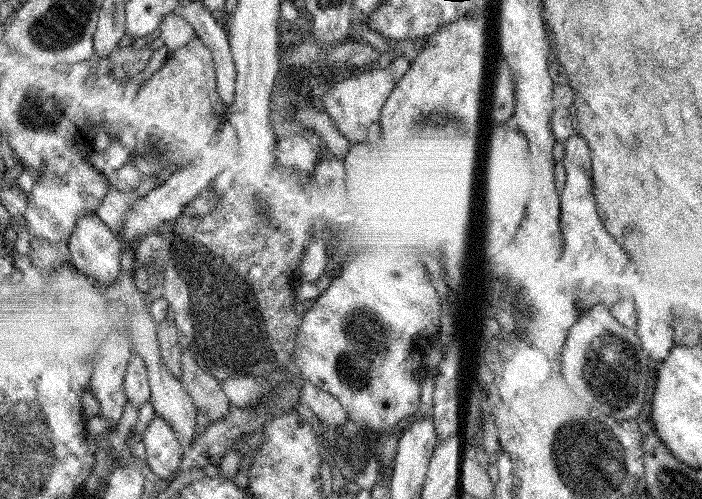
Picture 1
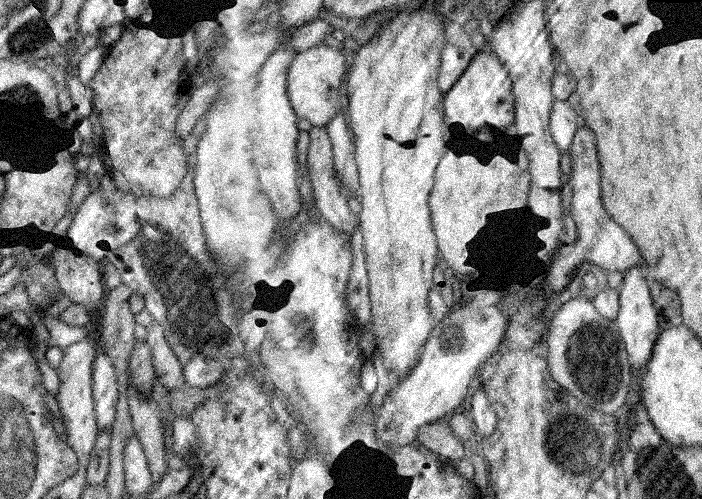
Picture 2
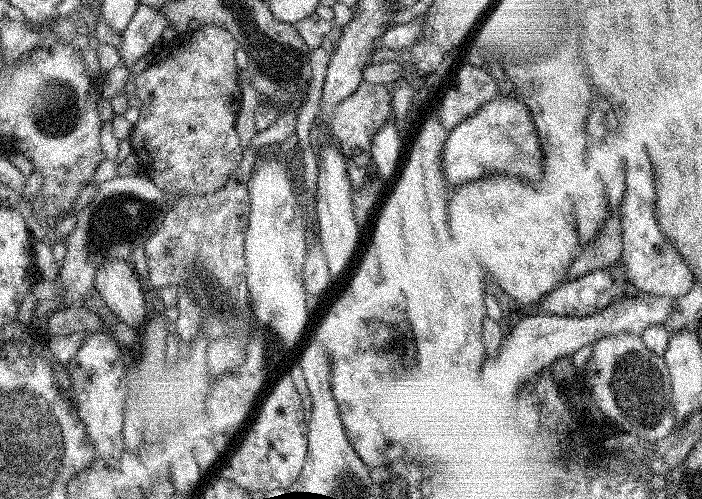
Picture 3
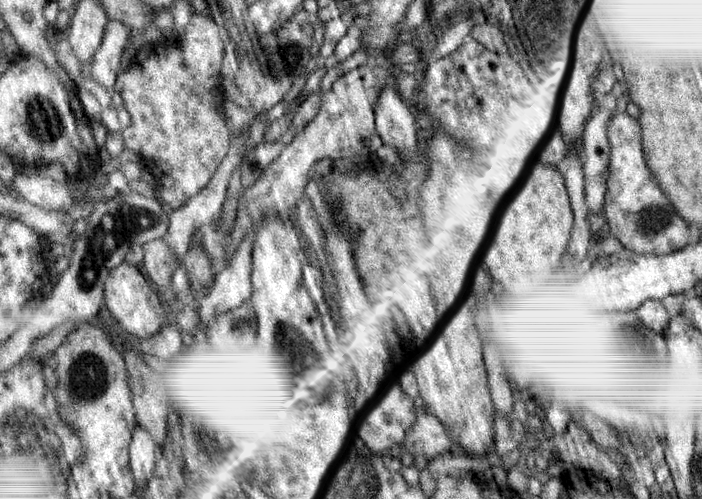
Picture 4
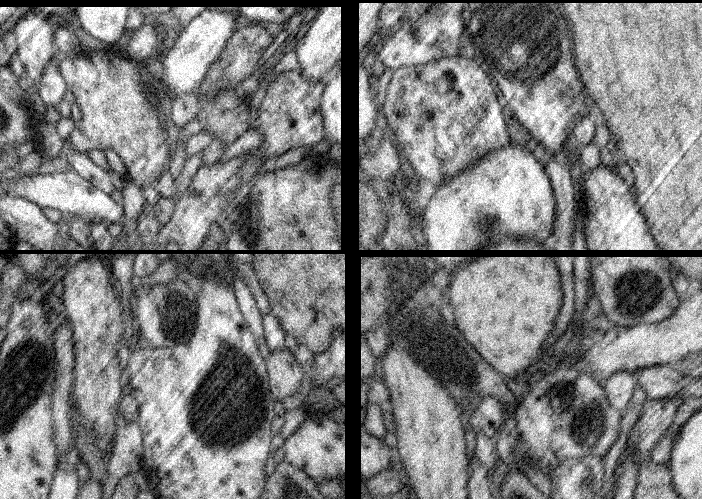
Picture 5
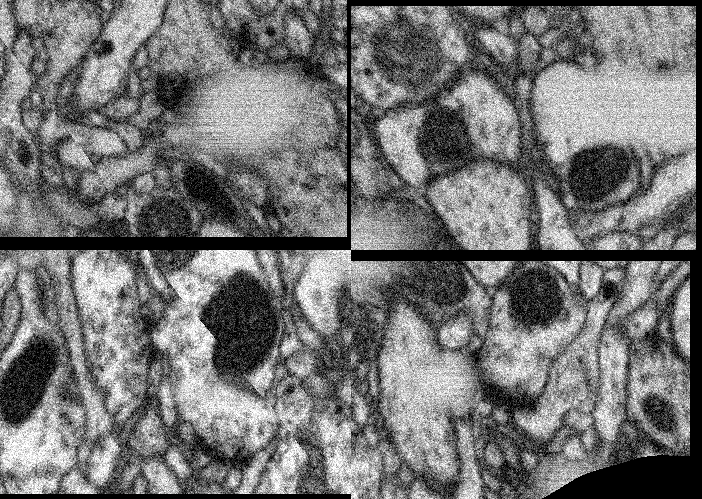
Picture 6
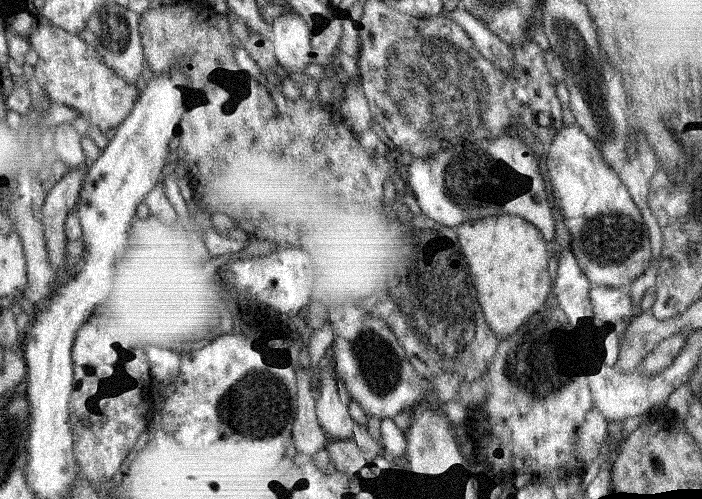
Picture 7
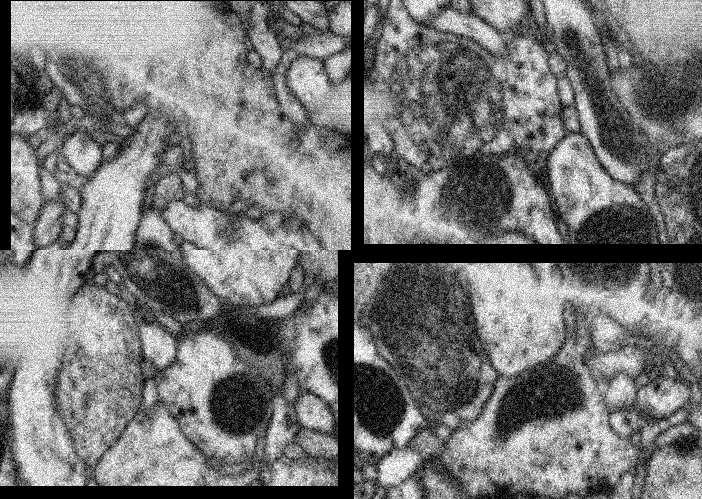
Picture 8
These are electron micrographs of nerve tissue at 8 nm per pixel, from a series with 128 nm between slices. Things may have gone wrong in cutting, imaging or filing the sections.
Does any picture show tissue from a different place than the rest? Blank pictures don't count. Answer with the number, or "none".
none

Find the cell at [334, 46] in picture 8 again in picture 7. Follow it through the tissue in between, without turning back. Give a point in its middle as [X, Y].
[240, 1]

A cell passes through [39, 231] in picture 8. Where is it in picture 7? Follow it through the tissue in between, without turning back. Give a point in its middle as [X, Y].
[58, 203]

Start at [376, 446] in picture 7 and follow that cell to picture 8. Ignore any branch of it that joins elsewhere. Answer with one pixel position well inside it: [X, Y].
[318, 445]

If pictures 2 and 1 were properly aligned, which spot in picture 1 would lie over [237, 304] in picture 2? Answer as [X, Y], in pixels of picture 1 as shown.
[279, 328]

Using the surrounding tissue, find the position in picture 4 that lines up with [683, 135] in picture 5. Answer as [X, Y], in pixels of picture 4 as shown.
[700, 78]

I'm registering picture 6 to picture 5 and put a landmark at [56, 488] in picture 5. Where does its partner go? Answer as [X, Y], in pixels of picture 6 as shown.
[98, 438]

